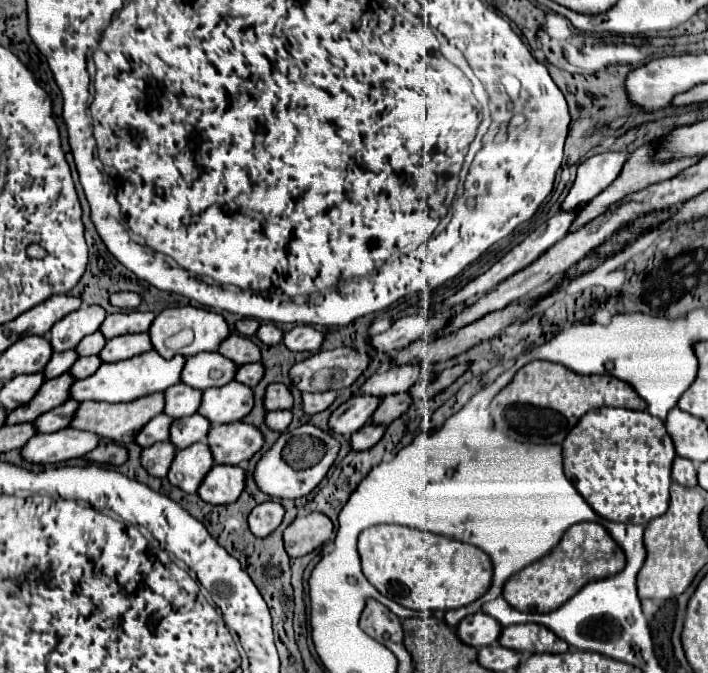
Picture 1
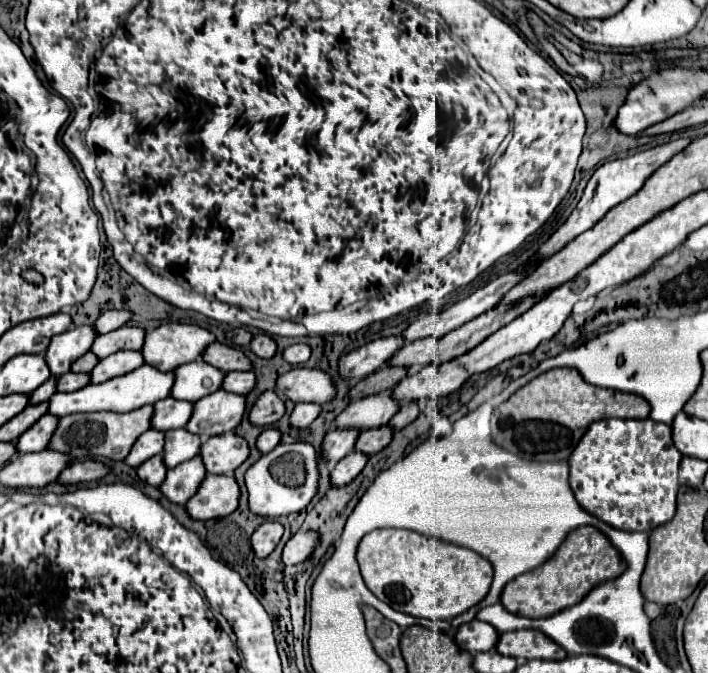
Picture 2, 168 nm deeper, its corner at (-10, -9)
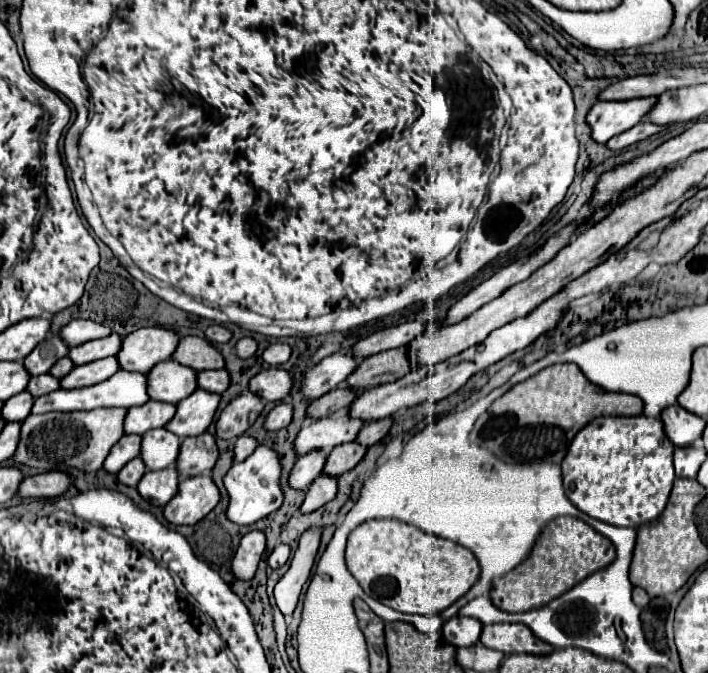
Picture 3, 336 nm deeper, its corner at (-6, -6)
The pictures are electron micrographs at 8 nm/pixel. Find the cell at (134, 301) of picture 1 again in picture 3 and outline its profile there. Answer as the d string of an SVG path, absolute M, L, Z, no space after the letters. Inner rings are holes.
M73 320L59 332L59 336L71 348L79 346L83 342L95 340L95 338L103 338L107 334L111 334L111 328L107 324L99 324L99 322L93 322L93 320Z

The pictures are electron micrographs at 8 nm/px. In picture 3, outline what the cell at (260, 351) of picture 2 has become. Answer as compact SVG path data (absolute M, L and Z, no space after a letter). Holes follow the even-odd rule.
M241 338L239 342L237 342L237 356L239 358L251 358L255 352L257 352L257 340L255 338Z

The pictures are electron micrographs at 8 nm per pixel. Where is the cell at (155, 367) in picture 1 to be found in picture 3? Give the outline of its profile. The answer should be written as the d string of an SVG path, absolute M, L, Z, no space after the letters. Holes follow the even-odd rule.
M119 370L117 374L113 374L109 380L99 382L95 386L83 388L83 390L55 390L53 394L45 394L43 398L35 398L33 410L31 414L45 414L45 412L73 412L73 410L93 410L93 408L111 408L111 406L123 406L123 408L131 408L131 406L141 406L149 400L147 394L147 376L139 374L139 372L129 372L129 370Z

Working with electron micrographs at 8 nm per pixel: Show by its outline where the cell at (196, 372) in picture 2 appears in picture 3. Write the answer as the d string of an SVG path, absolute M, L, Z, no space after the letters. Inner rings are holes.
M175 360L159 362L159 366L147 374L149 396L159 402L179 404L197 388L195 374L197 370L191 370L189 366L183 366Z

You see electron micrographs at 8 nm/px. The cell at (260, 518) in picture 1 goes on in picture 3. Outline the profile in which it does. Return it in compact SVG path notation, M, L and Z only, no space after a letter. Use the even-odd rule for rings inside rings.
M251 530L241 538L241 544L233 558L233 572L241 580L253 578L257 564L261 560L261 554L265 550L265 532L263 530Z

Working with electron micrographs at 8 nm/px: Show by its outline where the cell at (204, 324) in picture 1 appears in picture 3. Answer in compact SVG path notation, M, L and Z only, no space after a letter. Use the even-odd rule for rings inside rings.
M161 326L139 328L123 338L123 346L117 354L123 370L135 370L147 374L155 364L169 360L175 346L179 344L179 334Z

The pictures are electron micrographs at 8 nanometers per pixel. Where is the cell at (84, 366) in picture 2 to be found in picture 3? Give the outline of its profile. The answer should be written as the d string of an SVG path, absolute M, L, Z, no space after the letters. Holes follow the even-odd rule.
M65 356L65 358L61 358L61 360L59 360L51 370L49 370L49 374L53 374L55 378L63 378L63 376L69 374L73 368L75 368L75 364L71 362L69 356Z

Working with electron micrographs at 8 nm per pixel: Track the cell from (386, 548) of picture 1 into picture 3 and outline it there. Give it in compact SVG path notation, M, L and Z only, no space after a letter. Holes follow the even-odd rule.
M367 520L357 526L347 540L345 560L349 572L355 576L367 596L403 614L441 614L453 602L465 596L481 574L477 558L471 550L399 520Z

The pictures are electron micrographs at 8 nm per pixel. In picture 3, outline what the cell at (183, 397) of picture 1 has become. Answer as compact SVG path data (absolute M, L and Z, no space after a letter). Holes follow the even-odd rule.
M149 400L143 406L129 408L125 418L125 434L145 434L153 428L163 428L175 416L175 404Z

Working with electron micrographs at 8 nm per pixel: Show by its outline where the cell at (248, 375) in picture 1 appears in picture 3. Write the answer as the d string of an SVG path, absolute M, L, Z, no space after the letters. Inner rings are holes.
M201 370L197 374L197 384L199 388L207 390L207 392L217 392L223 394L223 390L227 390L227 386L231 384L231 376L227 374L227 370Z

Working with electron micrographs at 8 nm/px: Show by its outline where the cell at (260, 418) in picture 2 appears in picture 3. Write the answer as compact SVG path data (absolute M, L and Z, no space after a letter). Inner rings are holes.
M243 390L223 408L217 420L217 436L227 440L241 436L261 416L263 406L265 402L257 394L253 394L251 390Z

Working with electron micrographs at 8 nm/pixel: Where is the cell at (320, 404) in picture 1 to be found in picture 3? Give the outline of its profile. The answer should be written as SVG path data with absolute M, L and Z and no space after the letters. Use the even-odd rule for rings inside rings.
M277 404L269 414L267 414L267 420L265 420L265 428L275 432L275 430L281 430L285 426L289 426L293 420L293 406L291 404Z

